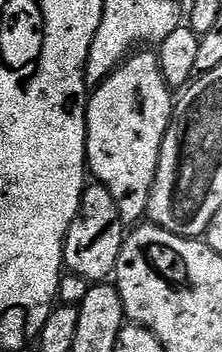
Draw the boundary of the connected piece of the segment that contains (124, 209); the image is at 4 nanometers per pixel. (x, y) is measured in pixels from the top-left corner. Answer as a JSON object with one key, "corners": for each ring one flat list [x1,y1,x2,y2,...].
{"corners":[[137,51,125,58,100,85,92,90,85,106,85,159,96,184,111,191,117,212,126,222,137,223,149,212,149,200,159,167,159,155,165,133,173,120,174,94,163,79,156,52]]}

